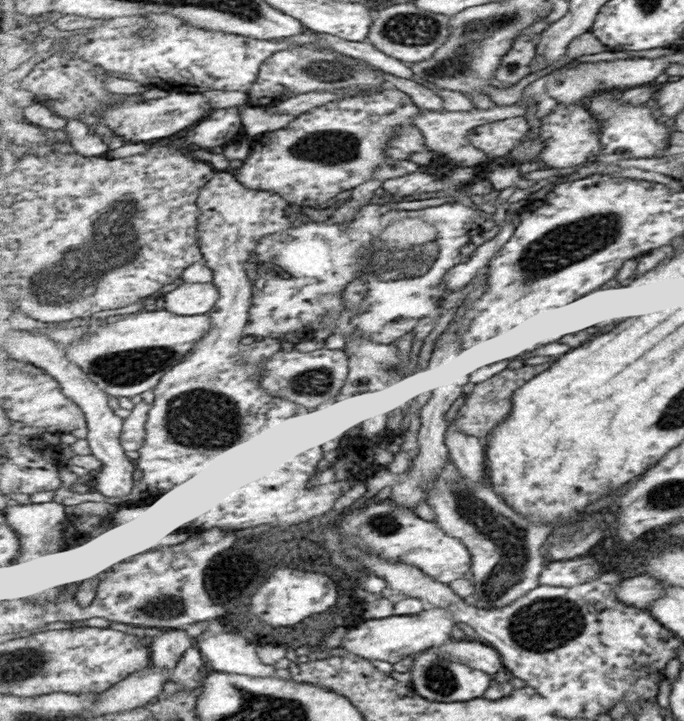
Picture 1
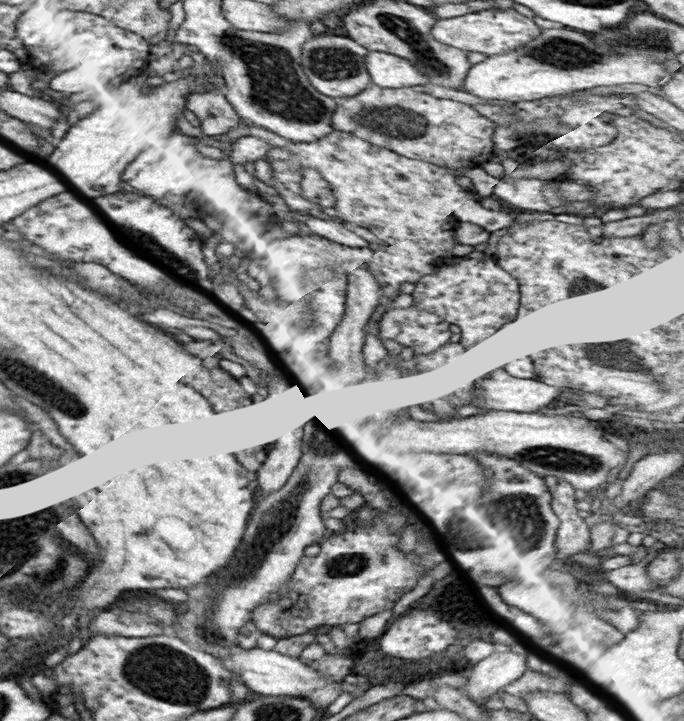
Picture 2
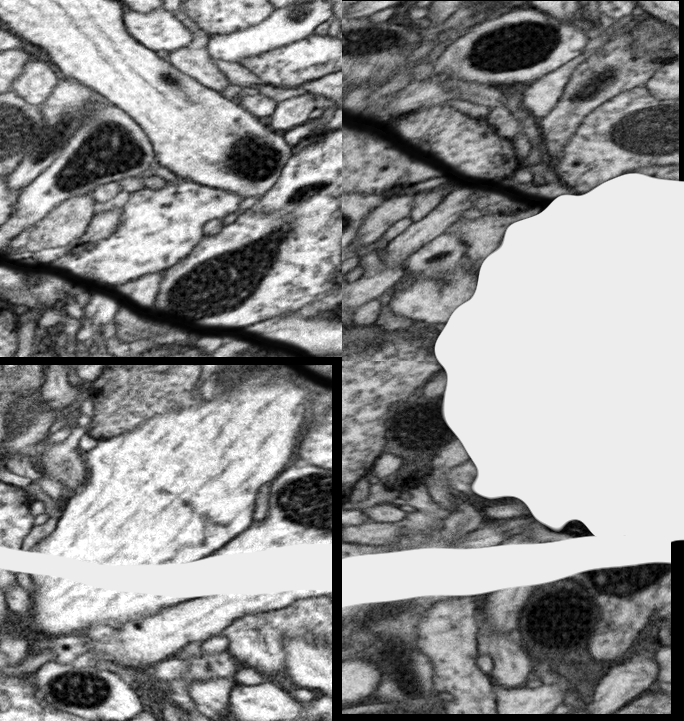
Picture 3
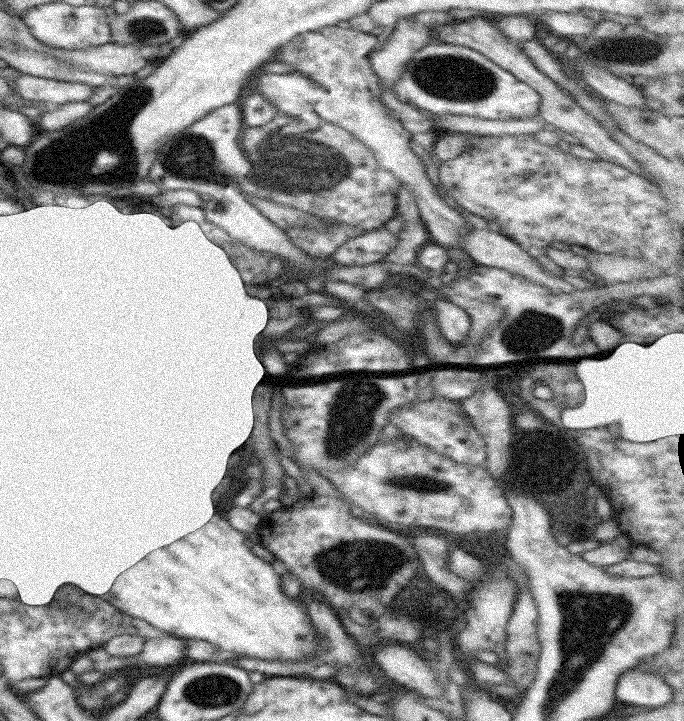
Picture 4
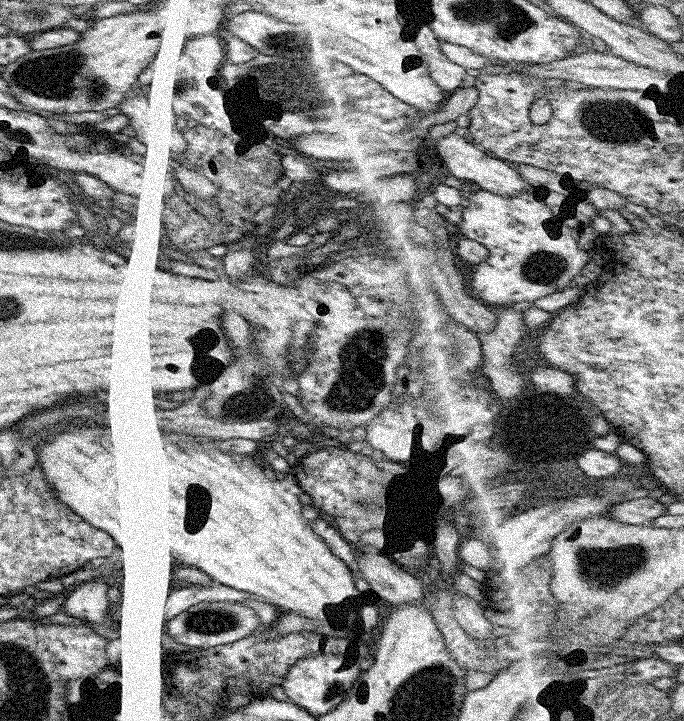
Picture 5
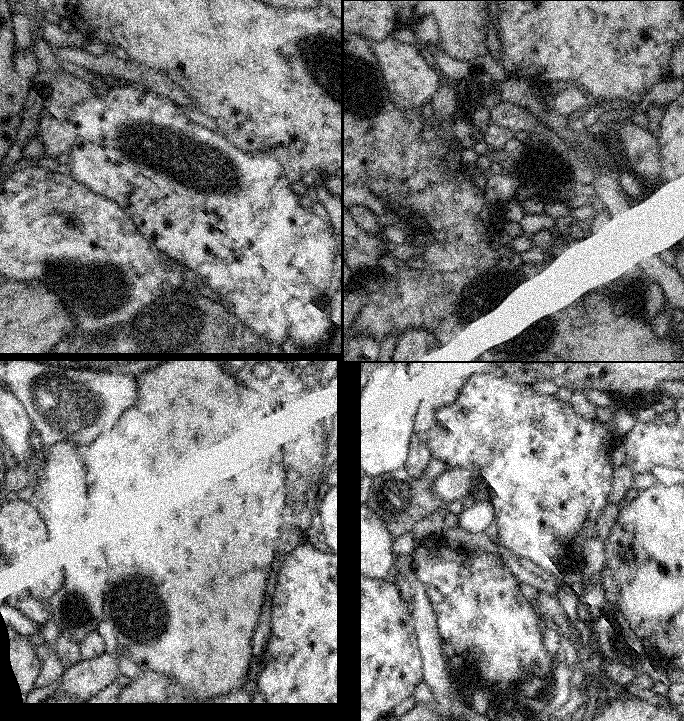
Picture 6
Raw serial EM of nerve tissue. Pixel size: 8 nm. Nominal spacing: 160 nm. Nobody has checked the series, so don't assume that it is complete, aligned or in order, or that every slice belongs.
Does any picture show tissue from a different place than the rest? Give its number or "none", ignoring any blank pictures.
6

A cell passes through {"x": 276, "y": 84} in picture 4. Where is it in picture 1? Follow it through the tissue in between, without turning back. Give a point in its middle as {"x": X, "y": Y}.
{"x": 350, "y": 22}

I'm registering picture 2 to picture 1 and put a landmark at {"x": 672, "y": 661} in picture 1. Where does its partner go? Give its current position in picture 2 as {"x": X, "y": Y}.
{"x": 32, "y": 702}

